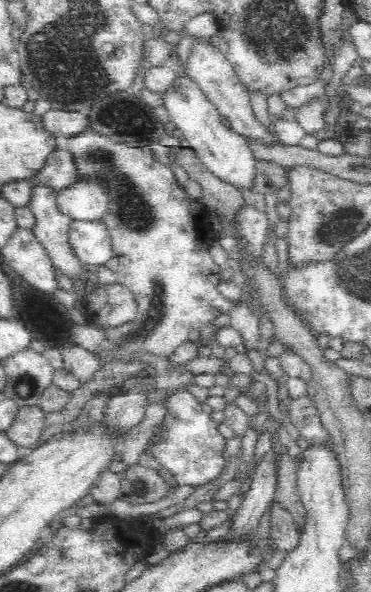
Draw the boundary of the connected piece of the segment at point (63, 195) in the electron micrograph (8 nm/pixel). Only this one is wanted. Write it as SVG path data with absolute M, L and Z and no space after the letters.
M76 181L70 189L57 194L57 207L60 212L74 221L98 221L106 210L106 195L94 184L82 184Z

